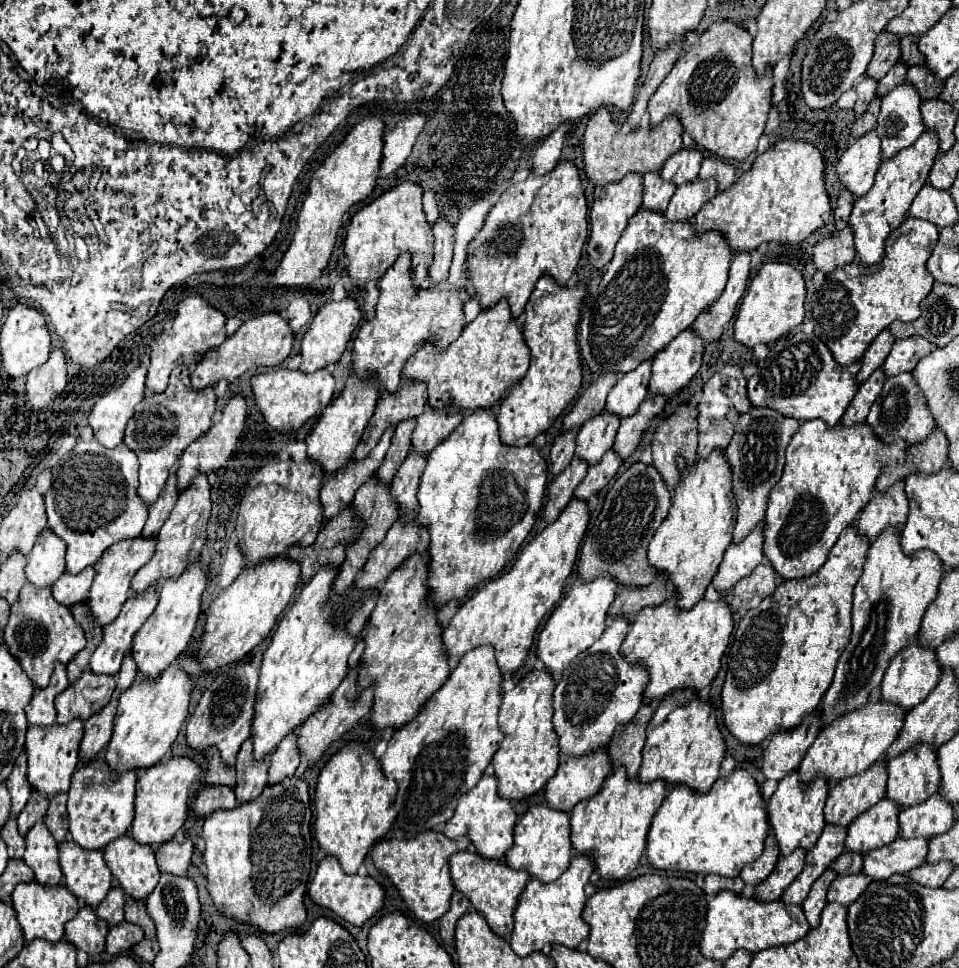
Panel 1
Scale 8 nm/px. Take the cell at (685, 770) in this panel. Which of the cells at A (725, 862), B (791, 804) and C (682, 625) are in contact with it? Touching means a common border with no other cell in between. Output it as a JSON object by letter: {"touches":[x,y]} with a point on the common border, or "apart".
{"A":{"touches":[693,790]},"B":"apart","C":{"touches":[670,693]}}

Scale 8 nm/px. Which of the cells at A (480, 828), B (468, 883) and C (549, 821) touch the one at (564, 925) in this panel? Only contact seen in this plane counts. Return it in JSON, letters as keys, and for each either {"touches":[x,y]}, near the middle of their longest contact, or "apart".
{"A":"apart","B":{"touches":[513,909]},"C":{"touches":[556,877]}}

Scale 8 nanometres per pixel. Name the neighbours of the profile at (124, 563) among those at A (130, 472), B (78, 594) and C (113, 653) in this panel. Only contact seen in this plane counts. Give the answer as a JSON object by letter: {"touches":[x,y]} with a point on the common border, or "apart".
{"A":{"touches":[113,544]},"B":{"touches":[91,584]},"C":{"touches":[118,613]}}

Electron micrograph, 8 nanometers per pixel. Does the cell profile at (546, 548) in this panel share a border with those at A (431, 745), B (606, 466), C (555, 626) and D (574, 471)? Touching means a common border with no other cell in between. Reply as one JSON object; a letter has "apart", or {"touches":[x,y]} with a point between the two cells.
{"A":{"touches":[494,656]},"B":{"touches":[579,500]},"C":{"touches":[548,615]},"D":{"touches":[561,512]}}

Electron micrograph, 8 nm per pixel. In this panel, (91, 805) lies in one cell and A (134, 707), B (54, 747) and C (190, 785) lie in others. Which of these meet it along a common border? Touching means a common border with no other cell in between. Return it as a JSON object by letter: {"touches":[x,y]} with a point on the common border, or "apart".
{"A":{"touches":[113,770]},"B":{"touches":[72,778]},"C":{"touches":[133,802]}}

